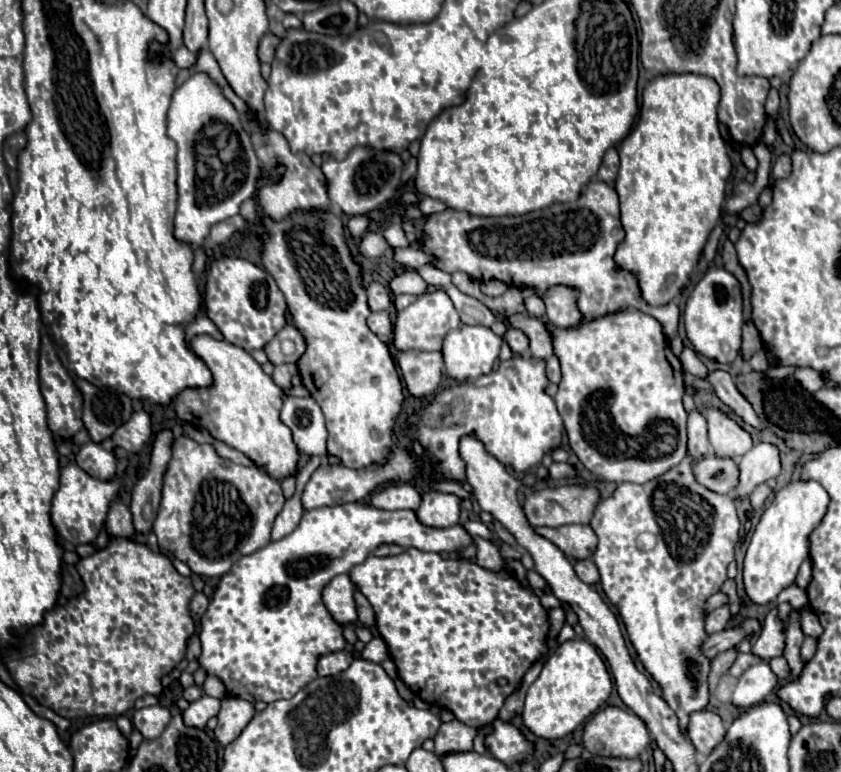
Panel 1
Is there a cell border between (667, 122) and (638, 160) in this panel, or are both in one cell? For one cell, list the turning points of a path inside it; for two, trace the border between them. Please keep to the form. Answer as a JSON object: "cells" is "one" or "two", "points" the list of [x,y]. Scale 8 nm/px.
{"cells":"one","points":[[673,130],[668,143],[655,149],[645,165]]}

